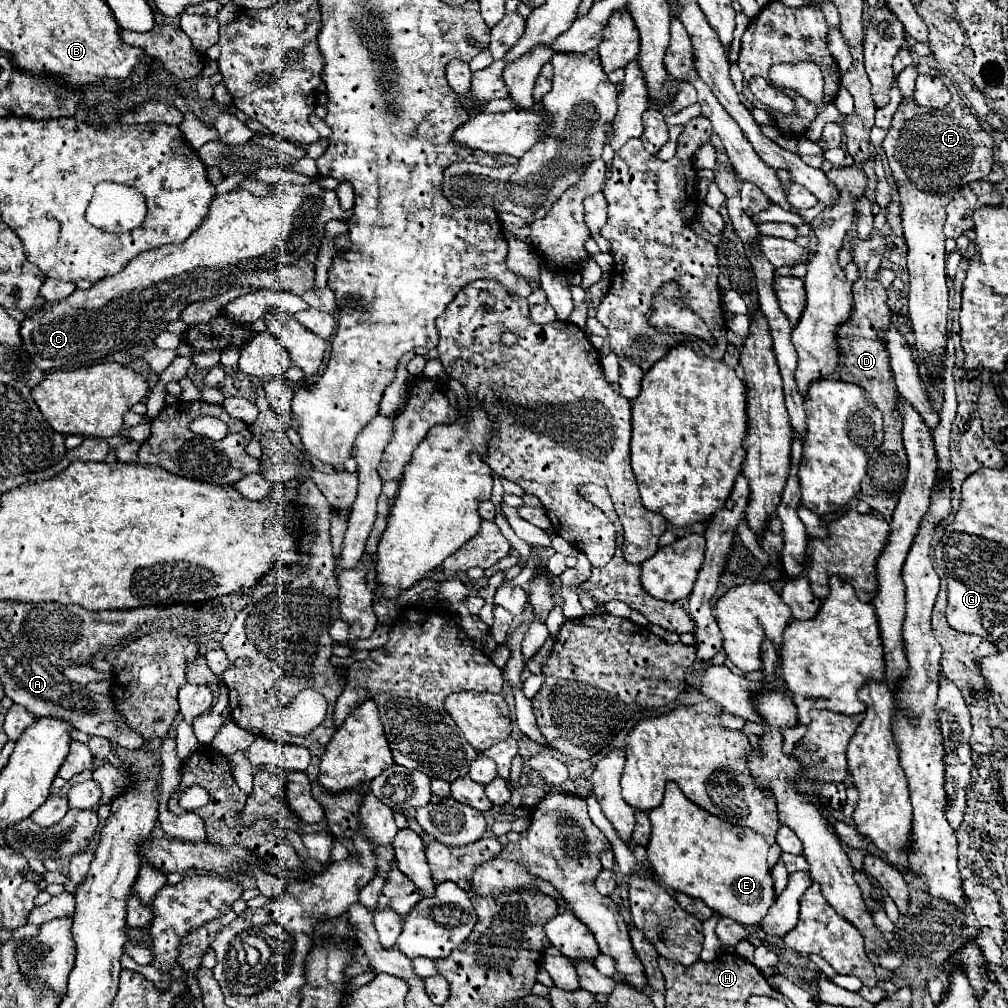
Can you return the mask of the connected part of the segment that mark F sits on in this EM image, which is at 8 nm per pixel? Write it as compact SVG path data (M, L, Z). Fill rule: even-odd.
M952 89L952 103L940 111L924 109L916 105L912 97L902 101L892 117L892 127L882 141L882 149L888 157L902 201L902 225L910 271L908 303L916 349L928 355L928 369L932 375L938 375L948 317L946 251L942 231L946 205L962 185L980 181L990 173L994 165L994 139Z

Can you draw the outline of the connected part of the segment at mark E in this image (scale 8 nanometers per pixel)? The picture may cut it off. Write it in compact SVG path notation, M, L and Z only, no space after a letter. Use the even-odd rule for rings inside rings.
M676 783L666 785L664 801L658 809L650 811L650 821L652 821L652 837L646 847L646 853L656 875L666 887L686 893L688 897L702 899L714 913L730 917L744 927L758 925L764 919L770 905L776 901L776 893L770 875L770 865L766 861L770 845L764 841L764 837L760 837L760 833L748 827L736 827L728 821L710 815L708 811L688 801Z

